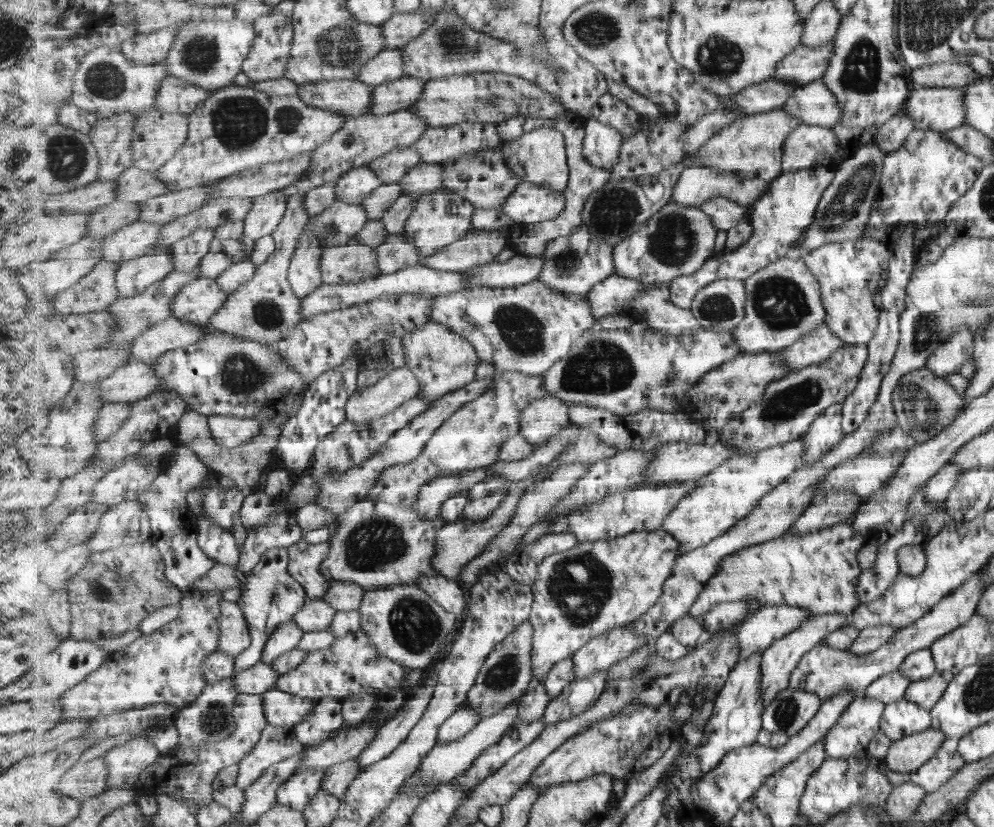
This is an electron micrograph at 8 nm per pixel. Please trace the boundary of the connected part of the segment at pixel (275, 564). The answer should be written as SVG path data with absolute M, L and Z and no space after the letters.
M273 547L262 554L255 568L244 576L241 586L241 597L238 603L245 611L248 625L252 634L252 646L236 658L235 676L243 673L263 659L263 651L269 637L286 622L293 621L295 615L303 608L308 598L303 585L289 572L290 552L285 547Z

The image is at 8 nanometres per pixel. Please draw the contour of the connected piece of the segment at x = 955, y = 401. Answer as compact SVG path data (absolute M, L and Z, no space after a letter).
M926 366L904 374L897 384L892 390L896 424L914 439L915 444L931 440L940 429L951 424L958 412L962 412L962 398L956 390L943 378L935 376Z

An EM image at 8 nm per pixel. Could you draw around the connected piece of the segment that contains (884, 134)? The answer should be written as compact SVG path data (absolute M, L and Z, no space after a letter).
M902 111L901 114L893 115L893 118L879 126L873 142L879 150L888 153L897 150L913 129L912 118Z

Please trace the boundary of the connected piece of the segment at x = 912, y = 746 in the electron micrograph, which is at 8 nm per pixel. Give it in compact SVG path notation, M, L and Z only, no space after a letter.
M931 728L911 734L891 742L881 762L887 767L886 771L900 774L913 772L935 756L944 739L942 732Z

